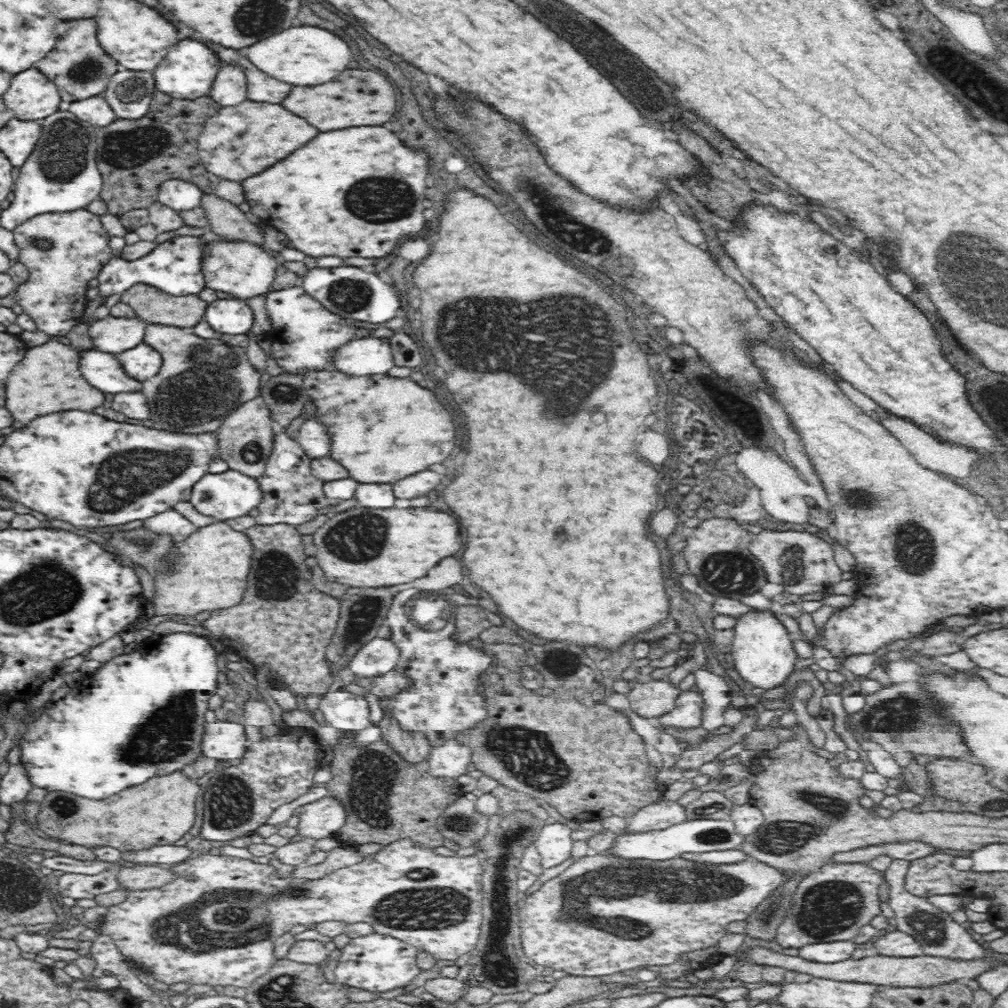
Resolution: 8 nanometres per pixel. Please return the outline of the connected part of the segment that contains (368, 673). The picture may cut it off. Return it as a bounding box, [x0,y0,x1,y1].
[349,637,401,678]

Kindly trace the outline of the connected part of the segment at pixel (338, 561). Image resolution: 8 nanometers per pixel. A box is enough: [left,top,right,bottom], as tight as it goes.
[313,506,462,588]

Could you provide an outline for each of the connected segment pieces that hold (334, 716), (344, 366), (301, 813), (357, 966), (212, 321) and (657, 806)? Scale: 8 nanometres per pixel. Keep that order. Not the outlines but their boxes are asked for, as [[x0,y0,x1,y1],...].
[[319,689,371,734],[330,336,394,376],[296,795,346,840],[334,932,421,992],[206,299,253,334],[627,798,689,831]]

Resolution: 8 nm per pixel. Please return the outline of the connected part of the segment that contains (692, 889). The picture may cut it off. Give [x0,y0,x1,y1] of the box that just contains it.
[519,852,798,976]

